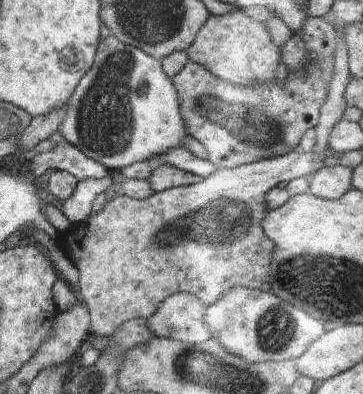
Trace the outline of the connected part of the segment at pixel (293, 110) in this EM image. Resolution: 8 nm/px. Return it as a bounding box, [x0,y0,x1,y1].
[172,16,336,168]

